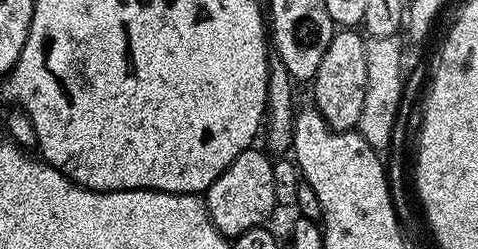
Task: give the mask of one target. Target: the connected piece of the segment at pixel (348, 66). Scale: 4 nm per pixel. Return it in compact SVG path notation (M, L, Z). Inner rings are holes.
M334 31L331 46L327 46L327 54L323 54L323 62L319 62L319 70L311 81L312 103L336 132L352 132L360 122L364 95L367 94L366 43L366 37L360 31Z

